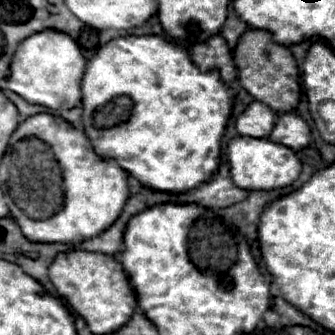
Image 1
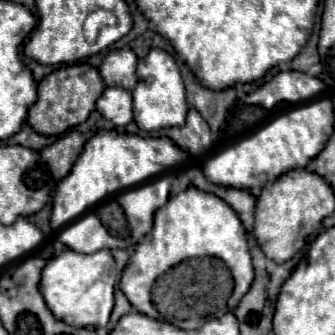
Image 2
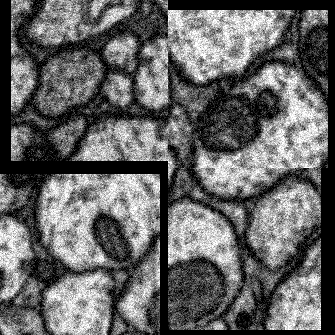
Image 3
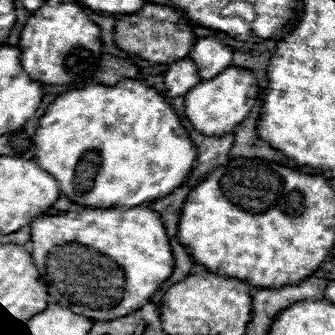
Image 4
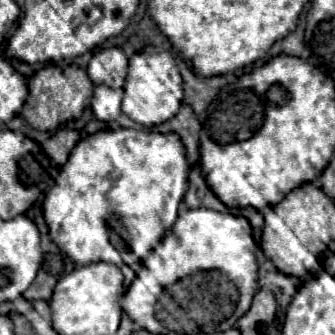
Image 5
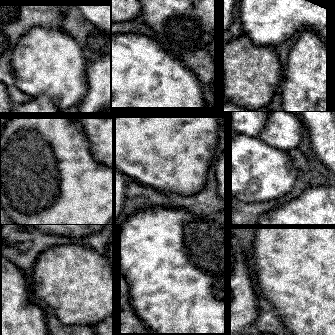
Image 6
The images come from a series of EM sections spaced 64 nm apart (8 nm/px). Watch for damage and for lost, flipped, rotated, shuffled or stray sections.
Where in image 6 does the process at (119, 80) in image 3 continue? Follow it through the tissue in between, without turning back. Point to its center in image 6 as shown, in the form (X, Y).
(249, 121)

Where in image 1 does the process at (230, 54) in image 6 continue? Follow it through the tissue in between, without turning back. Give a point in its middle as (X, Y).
(266, 70)

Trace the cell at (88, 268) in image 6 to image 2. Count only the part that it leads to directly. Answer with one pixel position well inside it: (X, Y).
(287, 212)

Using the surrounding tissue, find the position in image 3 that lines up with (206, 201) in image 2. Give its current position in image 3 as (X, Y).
(200, 209)

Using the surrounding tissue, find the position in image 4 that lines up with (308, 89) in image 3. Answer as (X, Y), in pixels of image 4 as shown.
(330, 225)

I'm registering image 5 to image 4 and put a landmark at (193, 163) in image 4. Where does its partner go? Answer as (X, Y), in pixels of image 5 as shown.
(181, 145)

